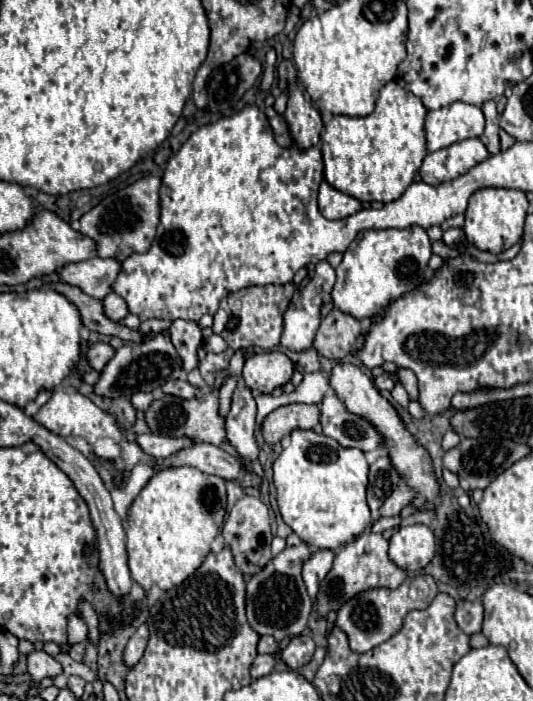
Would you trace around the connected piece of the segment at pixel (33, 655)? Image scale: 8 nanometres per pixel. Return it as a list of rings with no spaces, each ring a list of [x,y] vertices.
[[[44,650],[30,652],[26,658],[28,658],[28,672],[36,682],[40,682],[46,676],[52,678],[62,672],[62,666],[52,656],[48,656]]]

